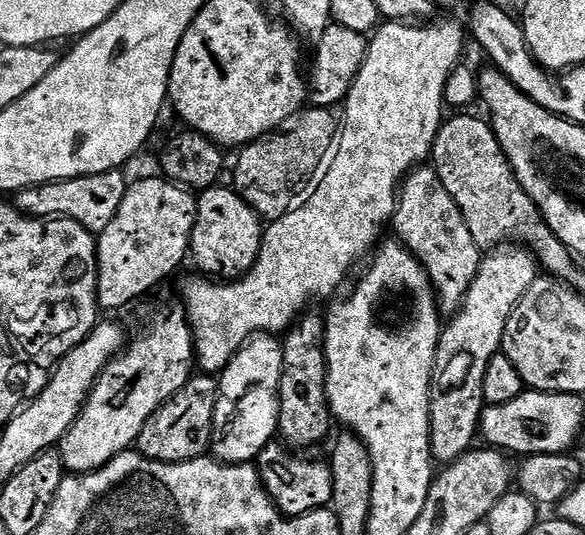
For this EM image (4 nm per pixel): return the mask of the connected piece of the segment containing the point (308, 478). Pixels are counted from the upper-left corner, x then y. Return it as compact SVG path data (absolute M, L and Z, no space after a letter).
M274 441L257 454L255 466L271 501L281 514L294 519L318 509L325 509L333 502L333 474L328 462L316 463L313 459L300 459L280 441Z

